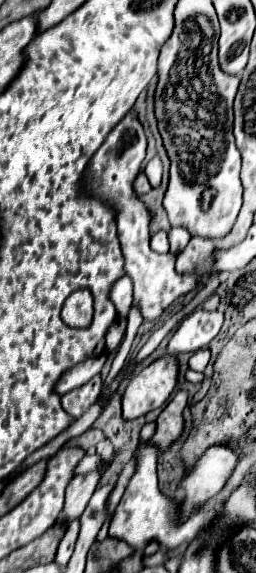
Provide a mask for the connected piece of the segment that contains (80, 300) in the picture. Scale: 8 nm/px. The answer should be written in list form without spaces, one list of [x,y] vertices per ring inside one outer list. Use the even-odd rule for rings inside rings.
[[[86,289],[72,293],[62,309],[62,321],[72,327],[88,327],[92,321],[90,293]]]

